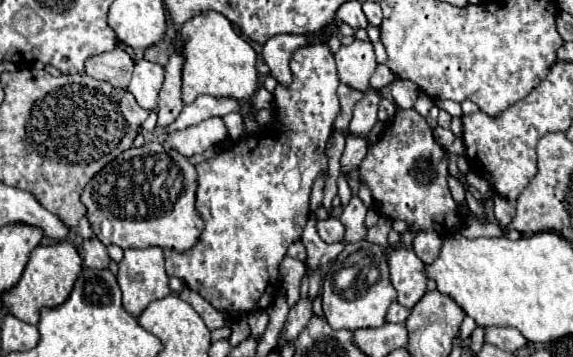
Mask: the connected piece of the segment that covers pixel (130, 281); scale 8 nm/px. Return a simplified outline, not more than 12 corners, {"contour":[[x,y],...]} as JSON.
{"contour":[[162,248],[124,250],[118,284],[136,318],[168,296]]}

